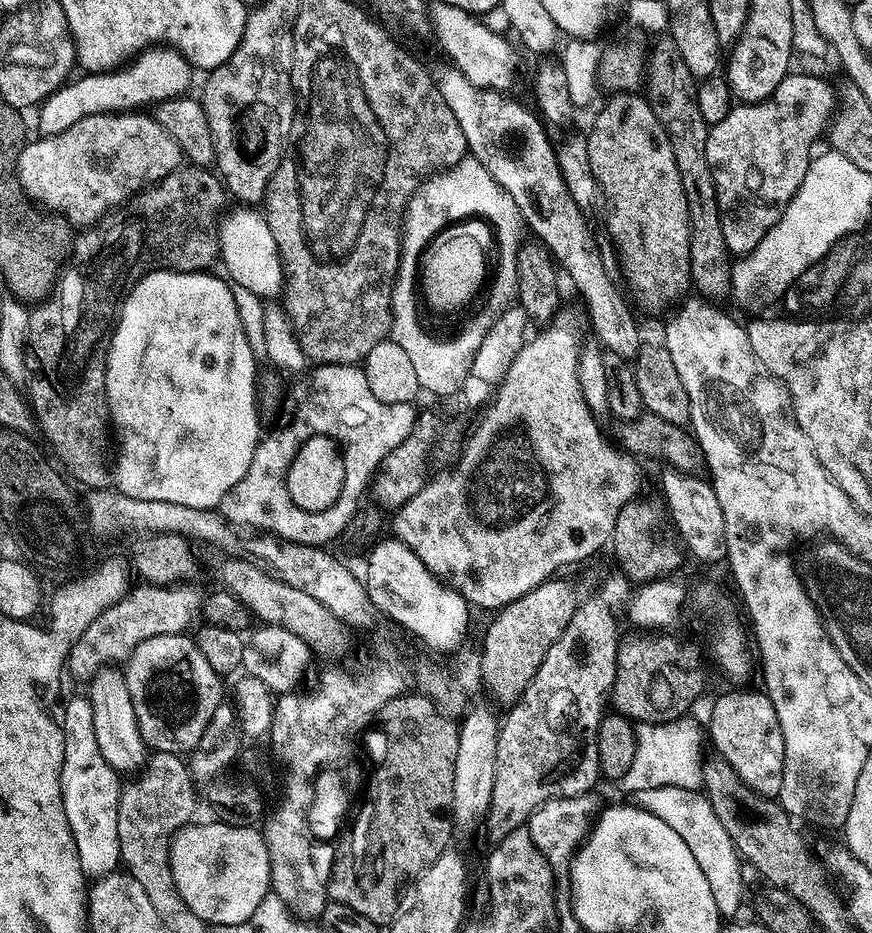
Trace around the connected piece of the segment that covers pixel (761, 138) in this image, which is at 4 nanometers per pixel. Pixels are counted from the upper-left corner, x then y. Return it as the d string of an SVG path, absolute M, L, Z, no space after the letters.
M789 74L767 100L753 100L737 103L722 118L722 122L711 125L706 138L706 158L712 167L712 177L716 183L716 197L722 218L722 238L729 253L739 258L758 246L762 238L782 218L786 206L794 198L802 178L806 178L808 161L814 155L812 147L820 135L825 135L833 119L832 107L836 100L832 88L820 76L796 76Z

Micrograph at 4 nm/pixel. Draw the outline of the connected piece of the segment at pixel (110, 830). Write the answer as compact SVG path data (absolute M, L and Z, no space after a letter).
M87 695L76 696L62 708L64 725L64 761L60 771L60 789L62 802L66 806L66 822L70 822L70 830L74 838L74 846L78 850L80 865L85 877L99 878L121 867L120 847L118 846L118 814L120 813L121 777L102 758L102 750L98 750L98 738L94 736L94 710L90 706Z

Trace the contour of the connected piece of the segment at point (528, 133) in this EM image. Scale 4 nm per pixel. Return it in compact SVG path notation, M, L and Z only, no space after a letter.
M454 66L449 67L449 72L444 77L439 77L438 87L446 106L454 110L454 118L458 118L458 126L462 126L462 134L466 134L468 152L475 156L478 162L482 162L482 166L486 166L494 182L498 182L498 186L502 186L502 190L506 190L506 194L514 198L523 223L528 228L532 227L532 232L536 235L533 237L542 242L544 247L552 253L555 263L561 269L564 267L572 275L577 290L585 296L588 302L592 328L600 332L600 340L608 347L607 351L621 358L635 357L642 343L642 337L636 333L636 320L632 317L623 294L616 289L615 282L608 277L609 265L602 262L597 239L592 238L592 232L588 229L587 222L584 221L585 213L568 193L564 176L560 173L557 151L552 150L552 140L548 137L549 129L543 119L531 107L530 109L523 108L516 101L504 98L505 95L499 91L474 87Z

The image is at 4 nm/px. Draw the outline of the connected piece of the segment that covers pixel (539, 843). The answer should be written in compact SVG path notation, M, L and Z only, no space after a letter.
M595 795L561 796L558 799L550 799L542 807L536 808L528 819L527 829L532 841L548 862L553 875L553 893L558 902L569 899L569 866L576 849L580 847L587 837L597 808Z

